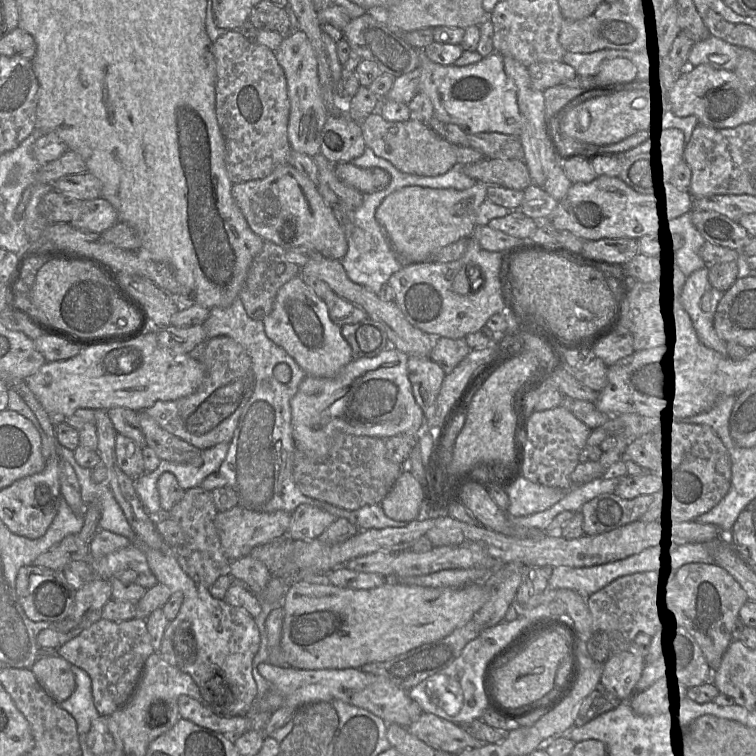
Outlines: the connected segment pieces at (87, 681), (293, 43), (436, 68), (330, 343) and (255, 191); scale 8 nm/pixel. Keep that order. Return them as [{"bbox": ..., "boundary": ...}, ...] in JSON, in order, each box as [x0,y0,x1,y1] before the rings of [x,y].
[{"bbox":[59,665,100,734],"boundary":[[[72,665],[71,670],[75,676],[76,688],[73,694],[59,706],[75,719],[78,734],[87,734],[92,721],[100,716],[94,706],[92,681],[83,669]]]},{"bbox":[274,30,328,157],"boundary":[[[300,30],[284,36],[284,40],[274,53],[287,81],[290,101],[288,122],[290,147],[293,151],[313,157],[320,153],[320,134],[328,117],[319,86],[315,51],[305,33]]]},{"bbox":[418,51,522,136],"boundary":[[[419,51],[420,81],[418,92],[426,94],[434,108],[434,116],[442,122],[459,126],[467,134],[497,132],[518,136],[522,118],[516,89],[507,77],[503,56],[493,52],[479,62],[467,66],[443,66],[429,60]]]},{"bbox":[262,275,353,378],"boundary":[[[301,275],[279,289],[271,313],[262,322],[266,336],[283,348],[308,376],[333,378],[353,360],[341,327],[330,319],[326,303],[305,284]]]},{"bbox":[231,163,347,260],"boundary":[[[286,163],[276,167],[265,178],[235,183],[232,185],[231,194],[252,231],[264,241],[271,241],[285,250],[303,246],[319,252],[327,259],[341,260],[346,255],[347,240],[334,216],[333,209],[326,204],[317,190],[316,184],[293,166]]]}]

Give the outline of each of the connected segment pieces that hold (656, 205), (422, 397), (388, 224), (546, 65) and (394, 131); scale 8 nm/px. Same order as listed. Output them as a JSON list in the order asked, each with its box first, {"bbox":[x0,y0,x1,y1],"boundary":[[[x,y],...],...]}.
[{"bbox":[548,175,664,240],"boundary":[[[600,175],[589,183],[572,183],[548,219],[557,230],[567,230],[583,240],[599,240],[656,233],[664,217],[660,191],[640,193],[615,176]]]},{"bbox":[407,356,445,420],"boundary":[[[418,356],[408,357],[407,369],[414,398],[422,408],[425,420],[432,418],[445,372],[432,359]]]},{"bbox":[375,181,488,263],"boundary":[[[476,181],[473,187],[465,190],[453,188],[427,188],[407,186],[387,196],[376,209],[375,219],[383,229],[395,252],[408,263],[431,261],[432,255],[440,249],[464,237],[471,237],[476,224],[476,216],[481,203],[486,199],[488,184]]]},{"bbox":[527,61,577,91],"boundary":[[[562,61],[534,63],[527,70],[532,87],[538,91],[561,85],[577,76],[576,71]]]},{"bbox":[360,113,457,176],"boundary":[[[373,113],[360,126],[366,147],[372,149],[376,156],[389,161],[403,173],[438,176],[446,173],[457,163],[454,145],[417,120],[390,122],[386,121],[381,114]]]}]

